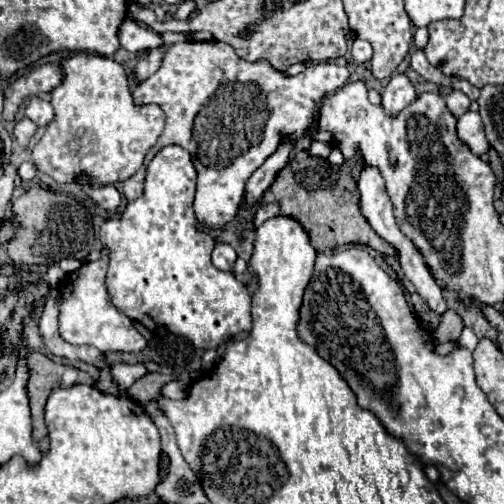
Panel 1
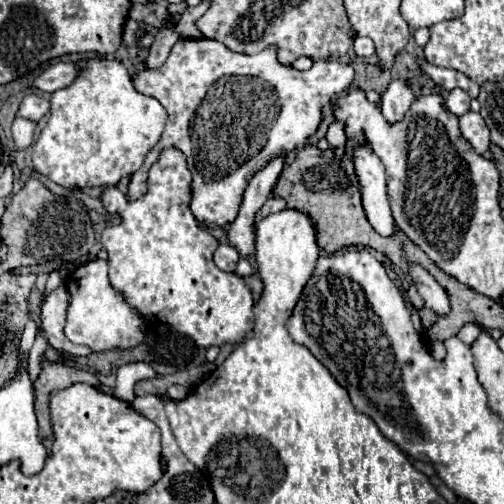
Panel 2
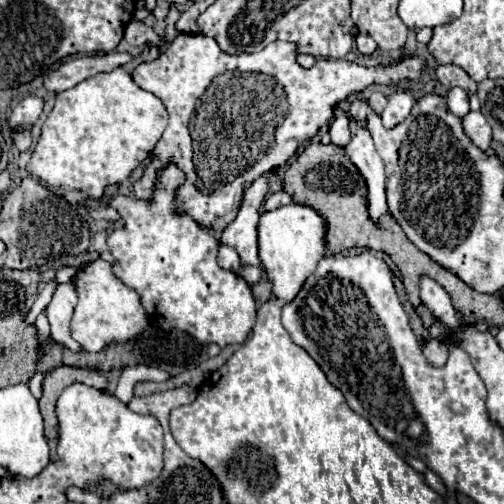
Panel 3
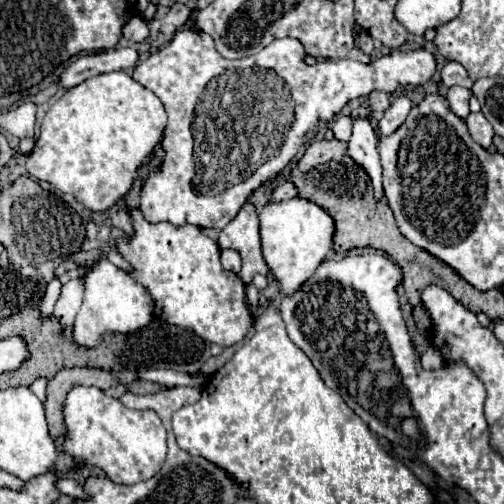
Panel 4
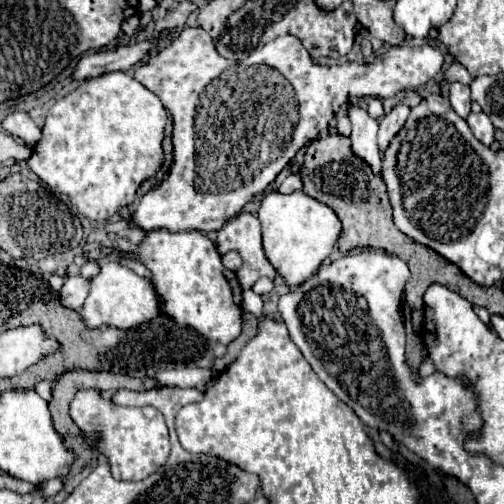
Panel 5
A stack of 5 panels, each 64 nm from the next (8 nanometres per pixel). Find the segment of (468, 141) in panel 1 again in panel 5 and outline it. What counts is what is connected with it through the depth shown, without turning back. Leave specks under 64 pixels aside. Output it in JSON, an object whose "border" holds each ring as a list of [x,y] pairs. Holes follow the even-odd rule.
{"border":[[[480,112],[480,114],[470,114],[468,118],[466,118],[466,122],[468,122],[468,126],[472,128],[472,134],[484,144],[484,146],[490,146],[492,142],[494,142],[494,126],[492,126],[492,122],[490,122],[490,118],[484,114],[484,112]]]}

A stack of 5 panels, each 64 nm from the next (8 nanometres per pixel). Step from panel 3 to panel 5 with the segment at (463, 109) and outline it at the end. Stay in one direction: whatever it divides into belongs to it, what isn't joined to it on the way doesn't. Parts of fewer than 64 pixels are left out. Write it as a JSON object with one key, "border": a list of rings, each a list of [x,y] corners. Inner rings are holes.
{"border":[[[458,82],[450,84],[450,104],[460,118],[468,118],[468,114],[470,114],[470,88],[464,84],[458,84]]]}

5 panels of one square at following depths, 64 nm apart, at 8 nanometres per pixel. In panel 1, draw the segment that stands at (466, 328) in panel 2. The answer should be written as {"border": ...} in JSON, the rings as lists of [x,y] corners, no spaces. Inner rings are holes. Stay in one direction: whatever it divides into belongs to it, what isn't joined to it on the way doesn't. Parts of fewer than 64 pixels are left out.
{"border":[[[464,327],[458,341],[473,352],[479,342],[479,339],[471,328]]]}

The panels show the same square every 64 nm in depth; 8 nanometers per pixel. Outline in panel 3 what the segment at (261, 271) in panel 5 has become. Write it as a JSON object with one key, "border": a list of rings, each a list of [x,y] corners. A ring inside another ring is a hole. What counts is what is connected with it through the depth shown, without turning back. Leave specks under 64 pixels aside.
{"border":[[[274,170],[262,174],[260,178],[256,178],[250,188],[244,194],[242,206],[238,210],[238,216],[234,218],[234,222],[230,222],[220,238],[222,244],[232,246],[240,258],[242,264],[254,264],[260,266],[258,260],[258,240],[256,240],[256,224],[260,218],[260,206],[268,194],[268,186],[270,186],[270,176]]]}

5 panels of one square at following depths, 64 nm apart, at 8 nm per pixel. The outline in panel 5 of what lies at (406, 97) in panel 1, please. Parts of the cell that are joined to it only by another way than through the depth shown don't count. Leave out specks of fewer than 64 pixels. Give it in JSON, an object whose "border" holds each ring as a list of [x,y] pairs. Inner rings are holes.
{"border":[[[400,102],[388,114],[384,114],[380,118],[380,130],[378,130],[380,152],[384,152],[384,148],[388,146],[388,142],[400,132],[400,128],[404,126],[404,122],[408,118],[408,112],[410,112],[410,106],[404,104],[404,102]]]}

